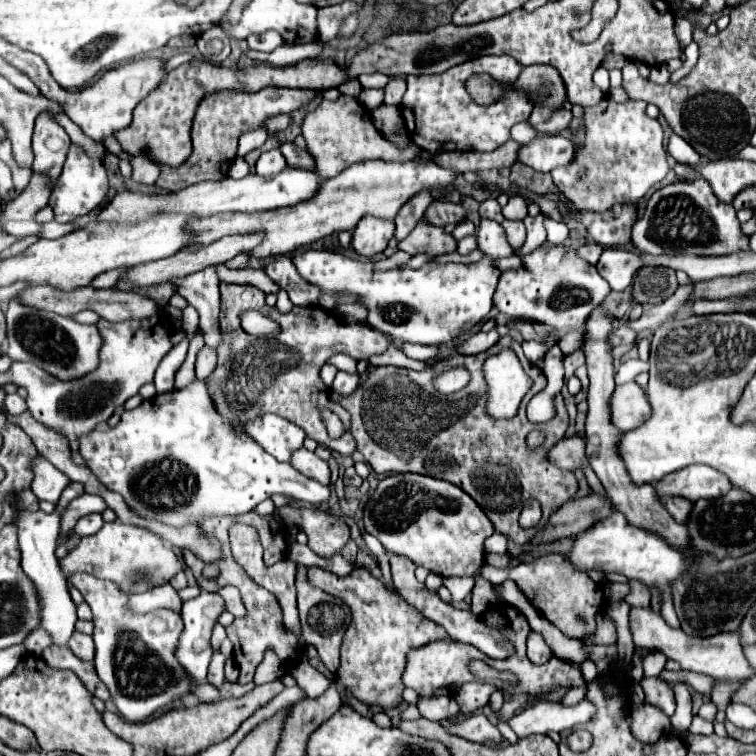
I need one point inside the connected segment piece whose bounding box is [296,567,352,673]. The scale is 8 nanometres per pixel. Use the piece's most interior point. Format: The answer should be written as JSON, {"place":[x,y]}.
{"place":[324,619]}

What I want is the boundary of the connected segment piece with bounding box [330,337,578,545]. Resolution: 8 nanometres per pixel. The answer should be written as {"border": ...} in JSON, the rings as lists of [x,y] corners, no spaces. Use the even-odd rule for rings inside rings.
{"border":[[[502,337],[486,353],[452,355],[446,361],[432,363],[432,369],[426,371],[410,371],[392,365],[378,367],[368,373],[366,381],[354,393],[338,395],[332,391],[330,399],[350,413],[350,433],[358,441],[358,451],[376,473],[420,473],[454,483],[486,511],[496,531],[504,533],[518,545],[528,545],[546,527],[550,515],[556,513],[578,491],[574,473],[558,469],[548,459],[552,443],[564,439],[568,429],[564,397],[560,393],[556,395],[558,415],[552,421],[534,425],[526,419],[528,401],[544,387],[544,373],[524,357],[520,343],[512,337]],[[502,349],[512,349],[518,355],[526,375],[534,381],[534,385],[520,403],[516,419],[498,423],[484,415],[484,379],[480,367],[490,355],[496,355]],[[454,367],[466,367],[470,371],[470,383],[450,395],[436,391],[432,383],[434,377],[440,371]],[[534,429],[546,433],[546,443],[542,449],[538,449],[538,453],[526,449],[526,435]],[[528,499],[540,501],[542,521],[532,529],[522,529],[518,517]]]}

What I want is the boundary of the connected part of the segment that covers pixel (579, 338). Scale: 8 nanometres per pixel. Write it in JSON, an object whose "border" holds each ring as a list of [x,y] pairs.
{"border":[[[566,331],[566,333],[560,337],[558,347],[562,349],[562,353],[564,353],[564,355],[570,355],[570,353],[574,353],[574,351],[578,351],[578,349],[580,349],[582,341],[584,341],[584,333],[576,335],[576,331]]]}

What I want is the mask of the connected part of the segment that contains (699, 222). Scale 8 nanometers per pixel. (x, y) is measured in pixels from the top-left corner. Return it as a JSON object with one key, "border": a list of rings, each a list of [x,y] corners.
{"border":[[[706,179],[698,181],[676,181],[652,193],[646,203],[644,215],[632,227],[632,243],[640,253],[648,255],[728,255],[732,251],[746,251],[748,237],[740,231],[740,221],[736,219],[736,209],[730,203],[720,203],[710,189]]]}

